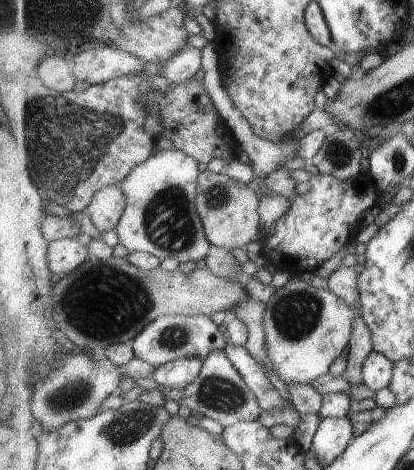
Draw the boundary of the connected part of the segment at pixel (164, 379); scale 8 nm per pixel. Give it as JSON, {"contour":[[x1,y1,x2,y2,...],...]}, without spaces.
{"contour":[[179,358,155,370,151,377,158,386,184,390,199,377,204,366,201,358]]}

